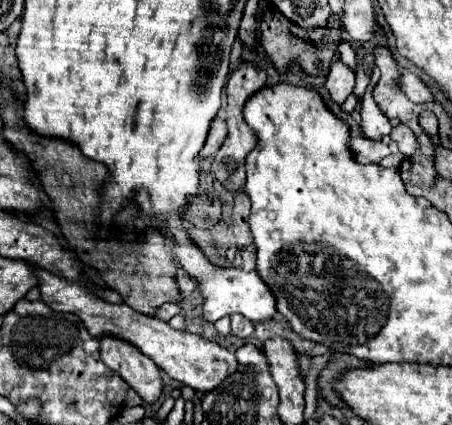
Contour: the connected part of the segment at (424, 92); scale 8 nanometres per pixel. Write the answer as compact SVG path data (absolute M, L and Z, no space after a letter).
M401 72L399 76L399 88L405 92L405 96L415 102L415 104L423 104L423 102L433 102L433 94L431 90L411 72Z

